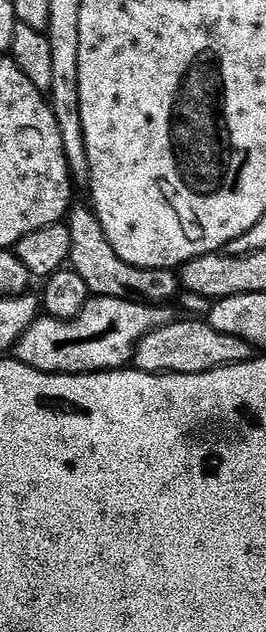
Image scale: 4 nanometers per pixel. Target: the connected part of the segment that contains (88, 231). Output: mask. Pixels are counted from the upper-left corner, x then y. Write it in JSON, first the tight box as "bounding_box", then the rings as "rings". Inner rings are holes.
{"bounding_box":[65,205,181,307],"rings":[[[72,205],[65,219],[65,225],[69,228],[69,236],[73,236],[73,248],[71,249],[71,261],[69,263],[70,269],[75,270],[77,276],[81,276],[81,280],[85,280],[85,285],[89,287],[89,292],[92,296],[129,300],[130,302],[143,302],[146,306],[170,307],[172,305],[171,301],[178,294],[181,294],[179,275],[175,270],[166,270],[165,268],[137,268],[125,260],[121,260],[121,256],[117,256],[117,252],[113,252],[113,244],[109,244],[109,240],[101,228],[101,224],[95,216],[95,211],[90,205]]]}

